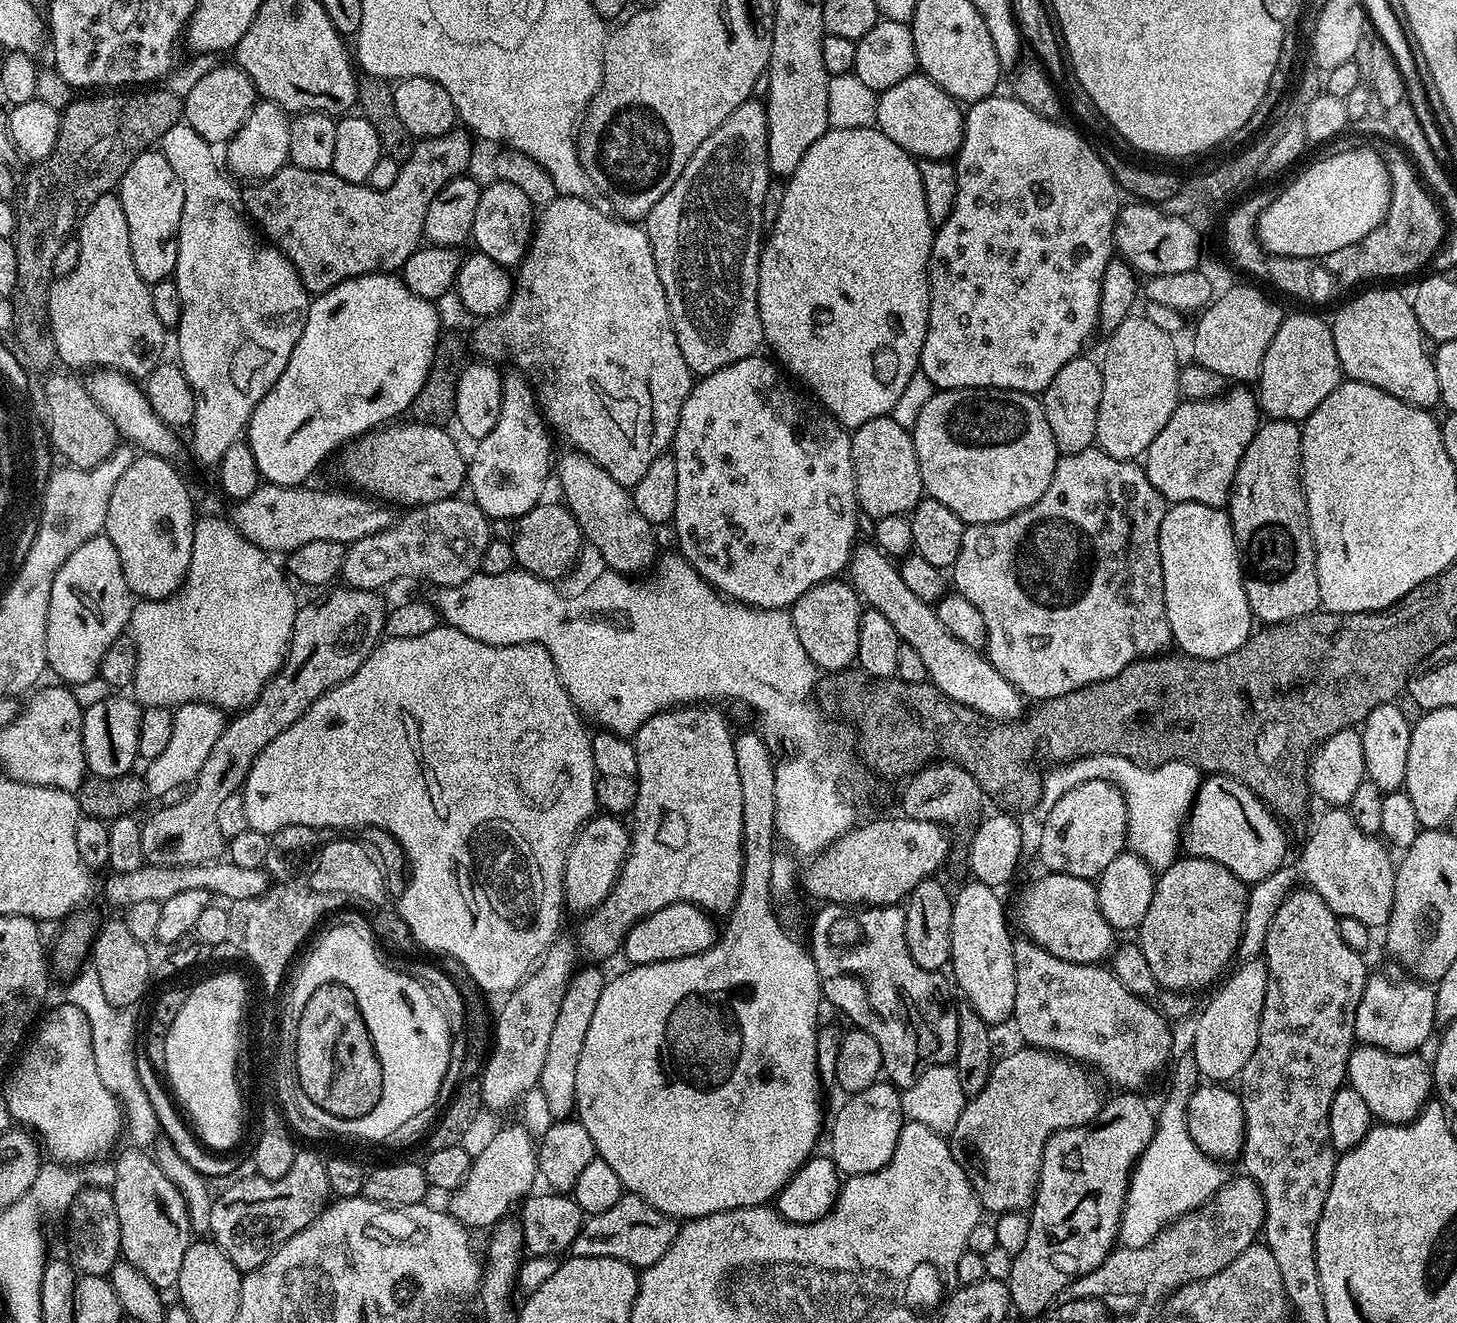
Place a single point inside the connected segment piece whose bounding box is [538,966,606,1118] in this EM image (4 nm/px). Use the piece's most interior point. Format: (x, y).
(559, 1076)

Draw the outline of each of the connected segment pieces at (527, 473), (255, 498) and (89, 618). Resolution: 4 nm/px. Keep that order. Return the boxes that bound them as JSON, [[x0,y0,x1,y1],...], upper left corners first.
[[467,375,554,521],[231,483,394,554],[46,535,134,686]]

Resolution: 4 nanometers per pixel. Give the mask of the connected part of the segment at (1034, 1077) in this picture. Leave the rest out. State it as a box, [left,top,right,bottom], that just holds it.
[950,1046,1102,1214]

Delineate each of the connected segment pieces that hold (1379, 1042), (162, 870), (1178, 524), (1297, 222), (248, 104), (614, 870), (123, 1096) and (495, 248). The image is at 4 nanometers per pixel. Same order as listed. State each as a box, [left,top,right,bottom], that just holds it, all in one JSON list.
[[1354,971,1437,1052],[104,858,270,910],[1158,504,1254,660],[1256,146,1392,262],[182,62,258,146],[564,814,630,914],[64,964,161,1150],[471,179,534,270]]

